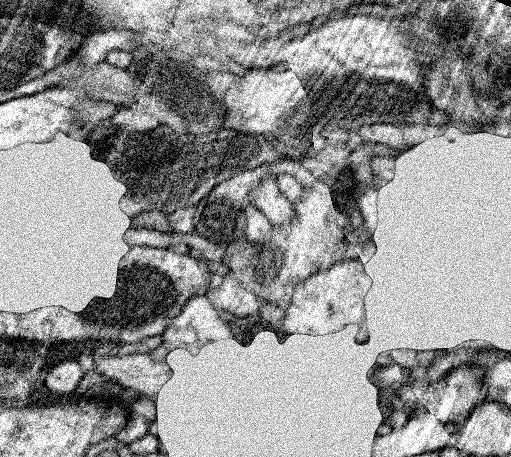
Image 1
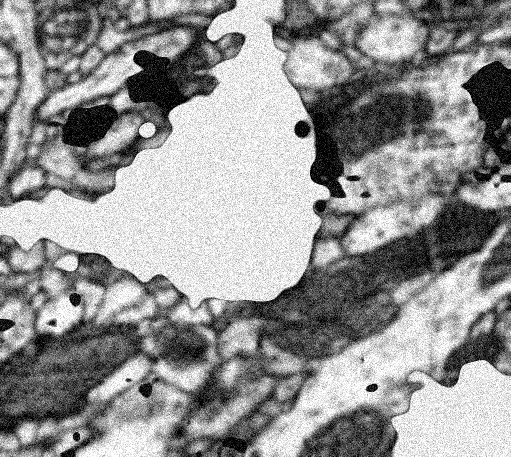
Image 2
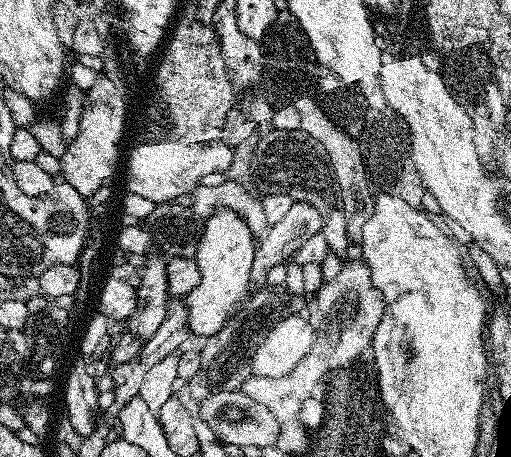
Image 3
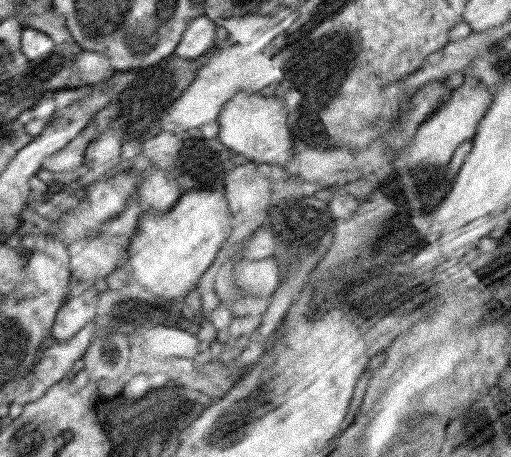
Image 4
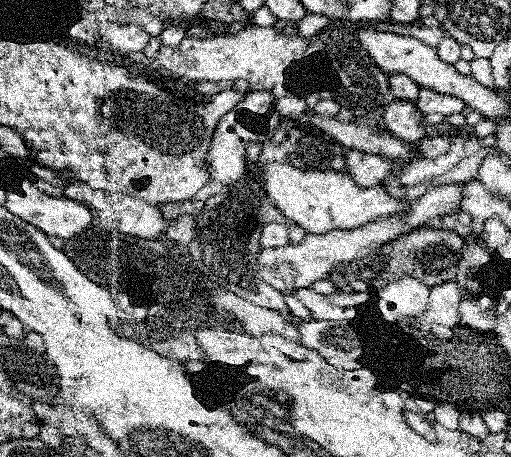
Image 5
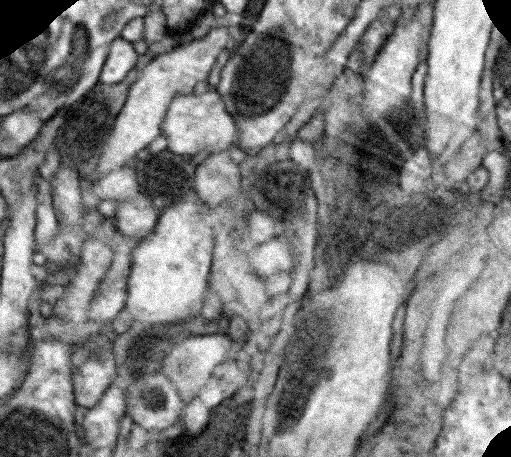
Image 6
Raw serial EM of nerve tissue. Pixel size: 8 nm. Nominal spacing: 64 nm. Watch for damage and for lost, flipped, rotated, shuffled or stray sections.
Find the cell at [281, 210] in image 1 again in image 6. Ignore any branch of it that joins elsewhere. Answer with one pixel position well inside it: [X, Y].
[276, 257]

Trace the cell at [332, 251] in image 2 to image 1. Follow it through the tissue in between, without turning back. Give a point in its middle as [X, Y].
[181, 221]

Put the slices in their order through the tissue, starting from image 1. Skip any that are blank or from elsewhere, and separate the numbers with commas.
1, 6, 4, 3, 5, 2

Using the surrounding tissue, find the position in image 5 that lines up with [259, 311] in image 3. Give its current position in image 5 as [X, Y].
[376, 265]

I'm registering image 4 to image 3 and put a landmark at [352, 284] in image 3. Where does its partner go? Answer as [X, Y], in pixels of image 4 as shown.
[249, 364]

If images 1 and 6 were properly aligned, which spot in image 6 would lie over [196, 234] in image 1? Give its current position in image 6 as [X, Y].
[284, 157]

